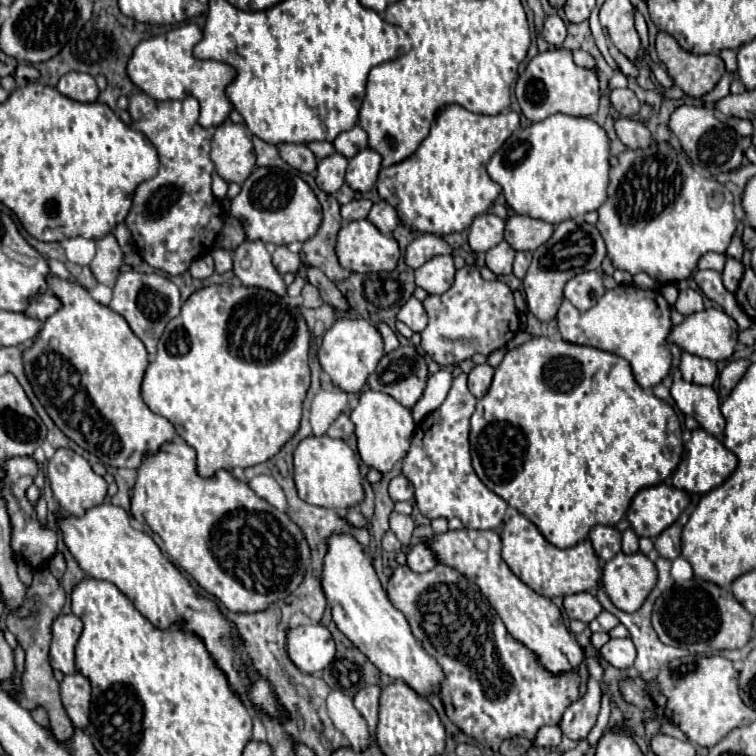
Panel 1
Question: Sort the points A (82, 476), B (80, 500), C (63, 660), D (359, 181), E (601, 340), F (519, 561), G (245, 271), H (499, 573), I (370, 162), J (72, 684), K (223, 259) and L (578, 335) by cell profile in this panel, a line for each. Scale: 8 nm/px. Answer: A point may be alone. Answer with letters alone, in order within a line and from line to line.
A B
C
D I
E L
F
G
H
J
K

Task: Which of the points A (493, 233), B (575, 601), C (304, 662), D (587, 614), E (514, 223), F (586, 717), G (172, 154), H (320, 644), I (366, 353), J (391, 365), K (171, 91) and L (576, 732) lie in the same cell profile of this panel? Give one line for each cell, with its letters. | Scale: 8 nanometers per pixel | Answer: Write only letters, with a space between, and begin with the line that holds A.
A
B D
C H
E
F L
G
I
J
K

